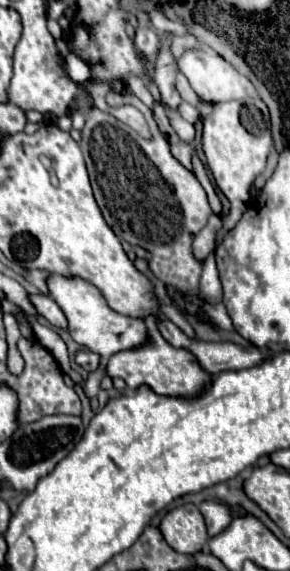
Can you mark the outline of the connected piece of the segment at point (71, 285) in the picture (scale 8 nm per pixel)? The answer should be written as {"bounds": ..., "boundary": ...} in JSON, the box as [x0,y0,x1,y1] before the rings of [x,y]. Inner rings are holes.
{"bounds":[47,273,145,375],"boundary":[[[51,273],[47,277],[47,287],[49,287],[49,297],[63,309],[67,317],[67,329],[73,341],[77,341],[79,345],[99,355],[101,359],[97,367],[99,375],[105,375],[105,365],[109,355],[113,355],[113,351],[121,351],[121,347],[137,347],[137,343],[145,339],[145,323],[141,319],[125,317],[113,311],[93,283],[81,277],[63,277],[63,275]]]}

